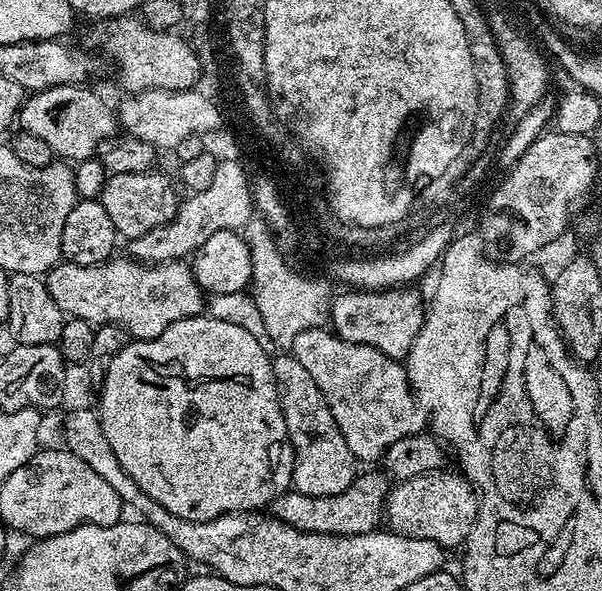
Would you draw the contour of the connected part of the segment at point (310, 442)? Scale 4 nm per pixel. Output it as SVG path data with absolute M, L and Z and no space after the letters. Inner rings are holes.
M279 355L272 358L272 365L278 384L279 401L282 403L282 413L285 415L287 438L294 451L294 490L303 495L313 495L314 498L344 493L355 478L355 458L340 435L340 429L332 417L332 412L329 411L324 396L304 369L299 371L299 378L278 377Z

